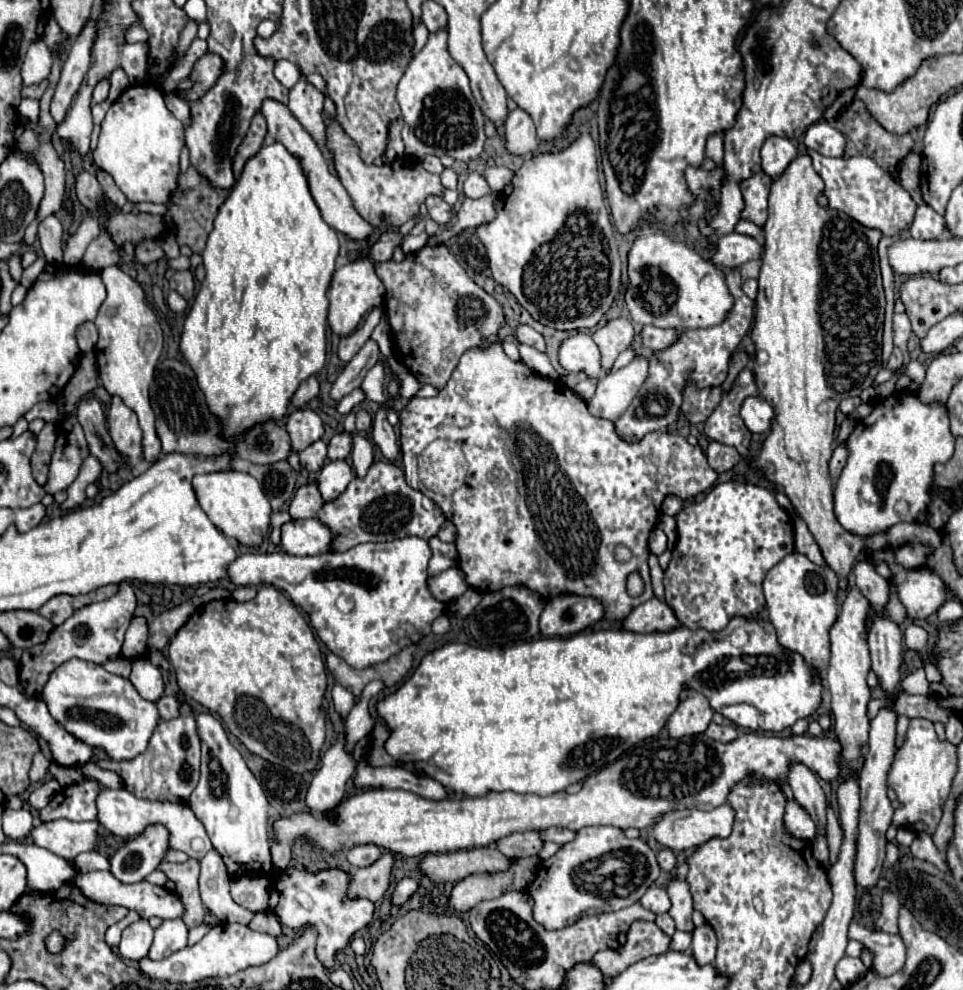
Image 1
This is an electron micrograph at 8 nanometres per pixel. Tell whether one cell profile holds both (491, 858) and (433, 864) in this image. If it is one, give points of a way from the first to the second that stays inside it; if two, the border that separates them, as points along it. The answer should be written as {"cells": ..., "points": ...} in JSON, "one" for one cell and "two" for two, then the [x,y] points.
{"cells":"one","points":[[462,869]]}

